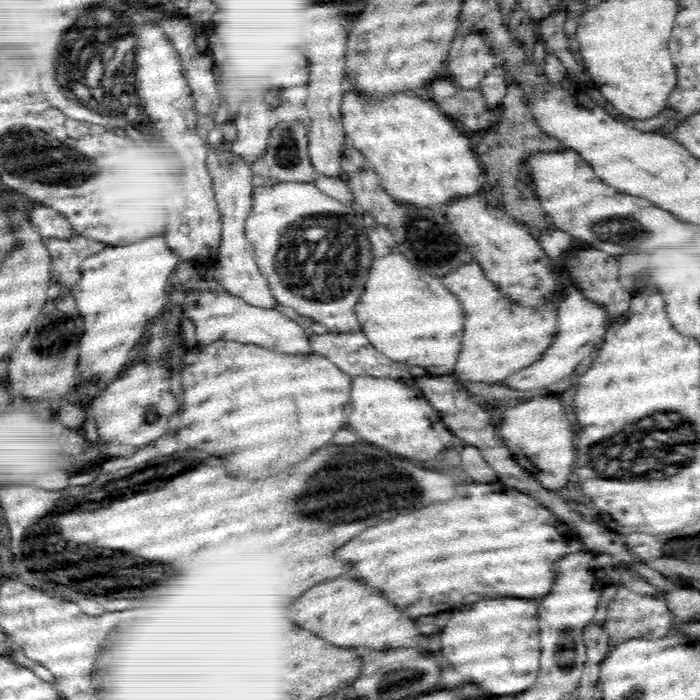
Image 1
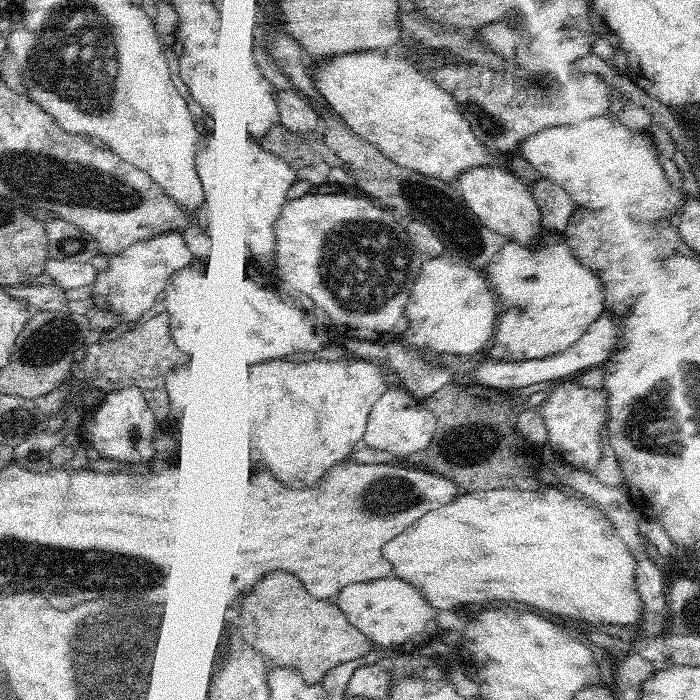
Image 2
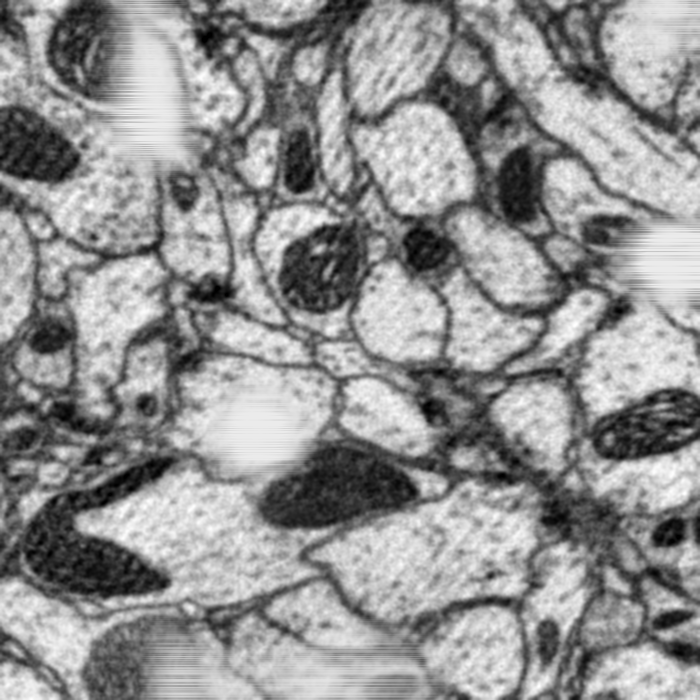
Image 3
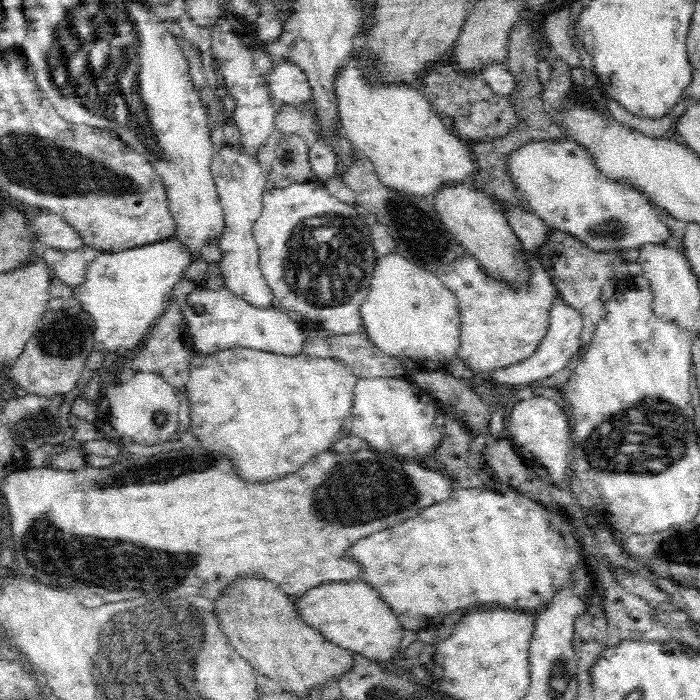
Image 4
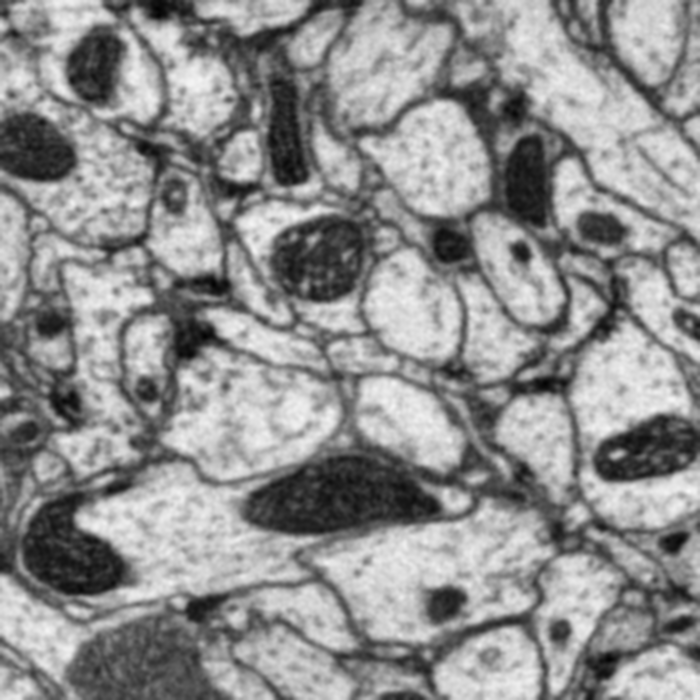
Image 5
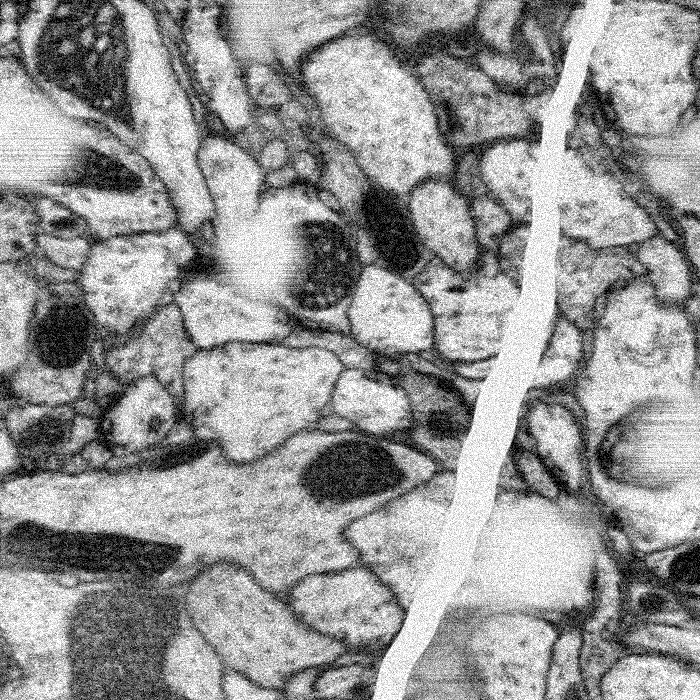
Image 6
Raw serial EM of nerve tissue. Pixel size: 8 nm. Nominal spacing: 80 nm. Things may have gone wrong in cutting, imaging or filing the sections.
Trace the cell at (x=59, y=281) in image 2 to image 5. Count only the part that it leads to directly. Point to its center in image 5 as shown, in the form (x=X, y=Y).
(x=49, y=250)

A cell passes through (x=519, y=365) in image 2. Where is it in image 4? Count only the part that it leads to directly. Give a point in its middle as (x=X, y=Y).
(x=563, y=340)

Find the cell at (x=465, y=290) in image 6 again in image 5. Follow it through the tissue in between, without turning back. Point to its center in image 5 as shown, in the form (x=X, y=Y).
(x=494, y=346)

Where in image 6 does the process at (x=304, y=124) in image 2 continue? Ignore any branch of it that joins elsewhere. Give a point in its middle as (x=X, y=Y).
(x=267, y=87)

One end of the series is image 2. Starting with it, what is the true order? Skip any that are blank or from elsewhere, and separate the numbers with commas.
2, 6, 4, 1, 3, 5

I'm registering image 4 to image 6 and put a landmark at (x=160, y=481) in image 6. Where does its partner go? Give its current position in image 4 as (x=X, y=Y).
(x=173, y=486)

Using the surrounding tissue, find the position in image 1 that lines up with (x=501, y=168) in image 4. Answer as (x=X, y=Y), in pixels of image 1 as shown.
(x=505, y=170)

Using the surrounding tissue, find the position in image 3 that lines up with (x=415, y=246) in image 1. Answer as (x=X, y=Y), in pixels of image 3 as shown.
(x=407, y=249)

